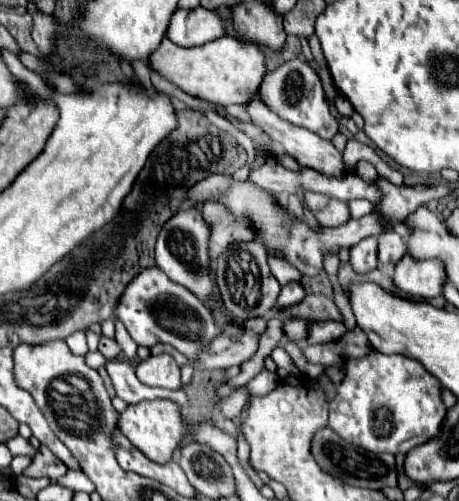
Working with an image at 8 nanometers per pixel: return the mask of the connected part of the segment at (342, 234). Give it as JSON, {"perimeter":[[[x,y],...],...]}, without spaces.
{"perimeter":[[[210,175],[198,181],[196,185],[192,185],[186,193],[188,193],[188,199],[194,203],[206,203],[206,201],[222,203],[226,209],[232,211],[232,215],[236,215],[236,219],[244,217],[246,221],[250,221],[250,225],[256,227],[254,241],[260,241],[268,253],[278,253],[280,257],[288,259],[288,263],[292,263],[304,277],[316,277],[318,273],[324,271],[326,253],[338,253],[340,249],[356,245],[364,237],[380,235],[386,231],[386,225],[388,225],[378,213],[370,213],[370,215],[364,215],[362,219],[350,219],[340,227],[324,227],[324,225],[312,227],[304,219],[294,217],[276,199],[276,193],[256,187],[248,181],[244,183],[230,181],[230,175]]]}

